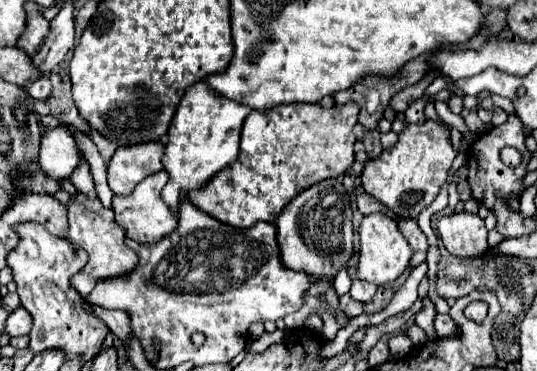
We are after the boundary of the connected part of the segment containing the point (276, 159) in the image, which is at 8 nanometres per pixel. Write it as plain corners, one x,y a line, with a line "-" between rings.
347,102
343,106
331,106
331,108
323,108
321,104
281,104
279,108
273,108
269,114
251,112
243,122
239,158
231,166
223,168
217,176
213,176
209,184
189,192
187,198
201,212
233,228
251,228
259,220
275,222
277,214
299,192
311,188
311,184
317,184
319,180
337,178
353,166
355,162
353,146
357,142
353,134
353,126
357,124
357,116
359,116
359,106
355,102

